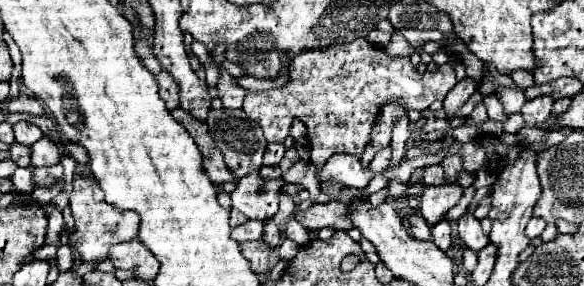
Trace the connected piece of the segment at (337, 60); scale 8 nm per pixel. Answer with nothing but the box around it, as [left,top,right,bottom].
[244,39,456,167]

